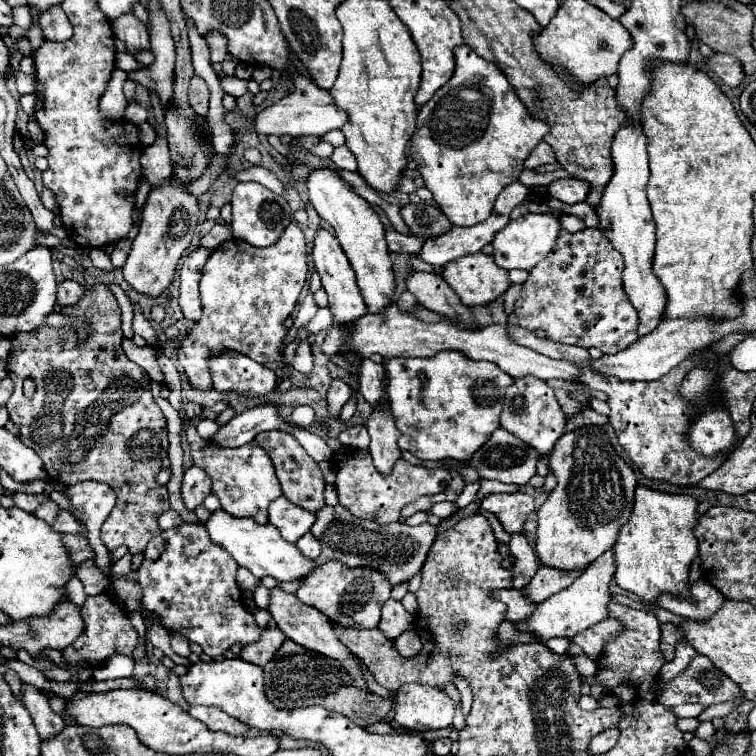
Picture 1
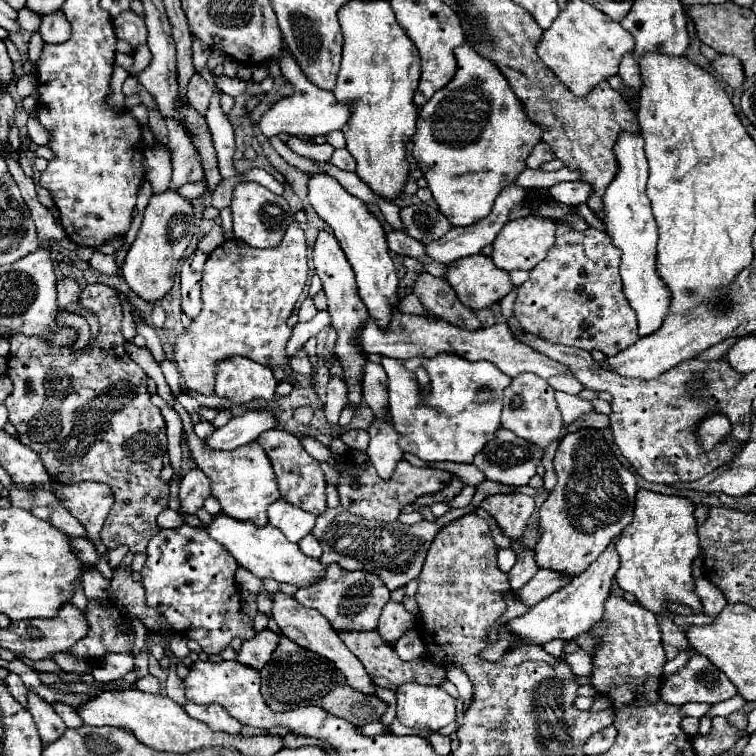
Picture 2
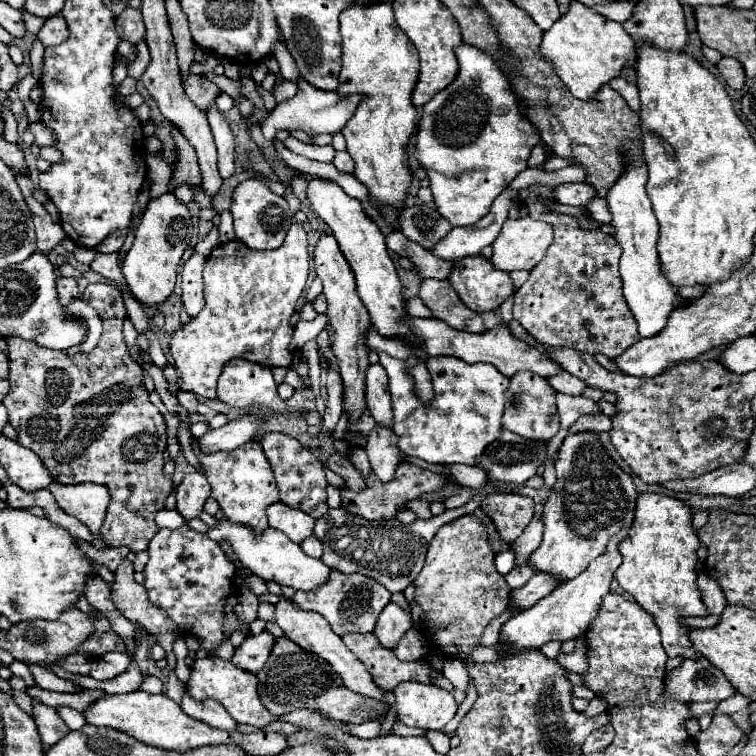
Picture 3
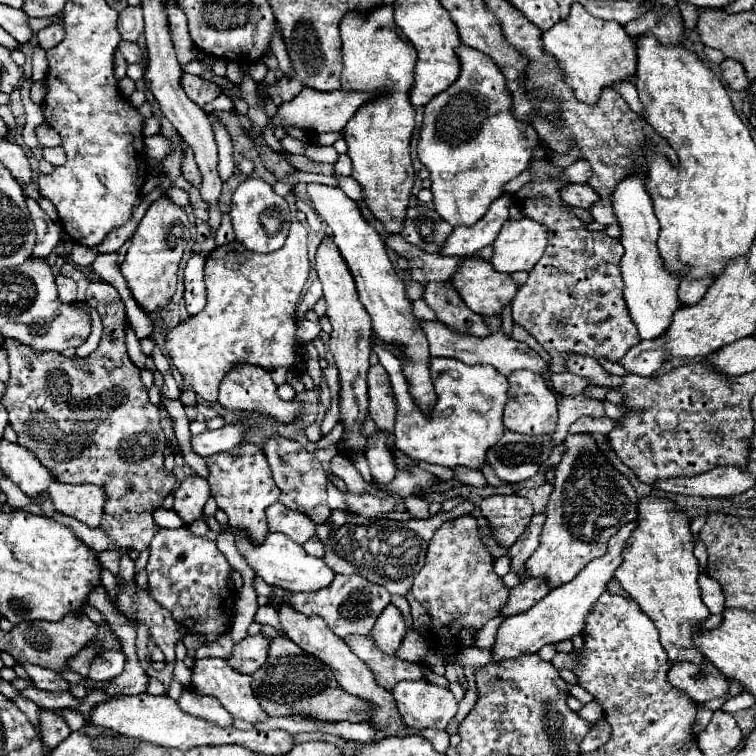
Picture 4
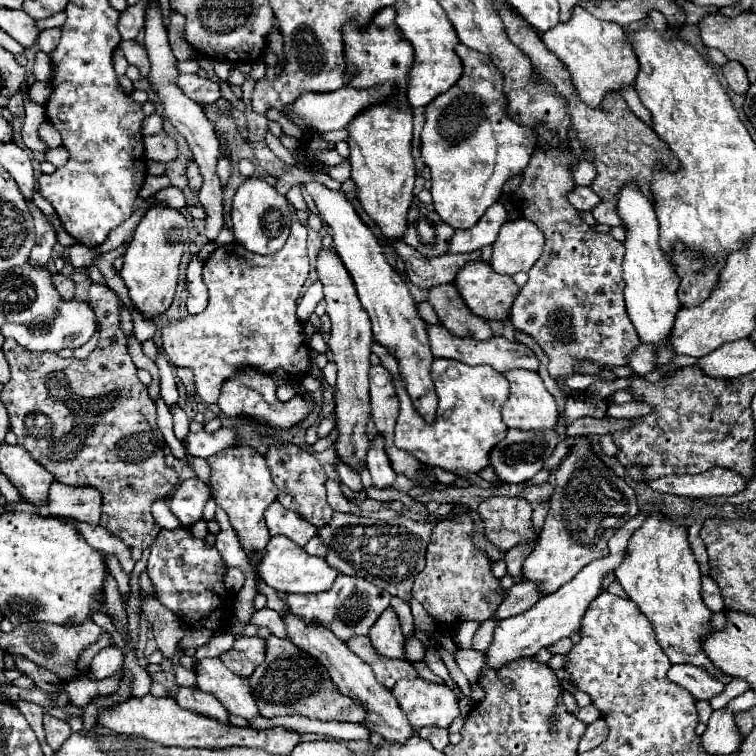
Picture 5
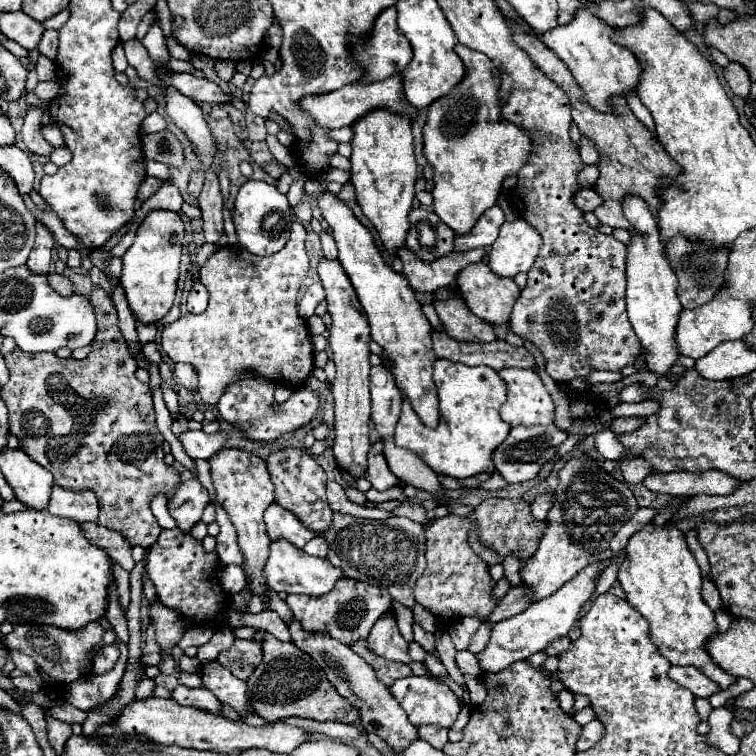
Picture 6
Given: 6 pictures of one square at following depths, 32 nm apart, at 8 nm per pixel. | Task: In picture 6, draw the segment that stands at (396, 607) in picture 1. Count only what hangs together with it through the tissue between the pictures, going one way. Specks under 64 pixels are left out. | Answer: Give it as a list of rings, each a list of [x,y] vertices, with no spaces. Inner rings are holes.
[[[392,610],[384,612],[384,616],[380,616],[380,620],[374,624],[374,628],[370,630],[370,636],[368,636],[368,646],[378,656],[408,664],[414,670],[414,674],[418,674],[418,676],[426,676],[426,678],[432,676],[426,670],[423,662],[410,660],[408,642],[402,638],[402,634],[398,630],[398,624],[396,624],[396,618],[392,616]]]

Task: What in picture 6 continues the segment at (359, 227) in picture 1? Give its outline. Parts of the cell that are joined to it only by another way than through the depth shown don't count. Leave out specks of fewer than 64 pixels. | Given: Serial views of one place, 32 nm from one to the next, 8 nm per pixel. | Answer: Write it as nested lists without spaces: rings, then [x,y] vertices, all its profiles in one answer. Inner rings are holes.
[[[306,186],[304,190],[316,198],[324,220],[332,228],[332,236],[338,246],[338,260],[344,266],[358,294],[362,310],[368,316],[372,340],[378,342],[384,348],[384,356],[394,362],[392,374],[396,378],[396,386],[402,390],[404,396],[408,396],[420,420],[428,426],[436,426],[438,394],[432,380],[432,364],[436,360],[430,340],[432,326],[422,314],[420,302],[416,300],[408,280],[402,274],[392,272],[392,268],[384,262],[372,232],[354,216],[352,208],[338,194],[322,190],[322,186]]]

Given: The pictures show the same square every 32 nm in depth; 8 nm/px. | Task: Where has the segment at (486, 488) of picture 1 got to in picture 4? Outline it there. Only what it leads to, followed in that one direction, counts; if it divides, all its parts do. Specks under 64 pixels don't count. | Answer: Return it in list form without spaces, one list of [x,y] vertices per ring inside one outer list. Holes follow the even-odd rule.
[[[466,500],[450,512],[440,512],[436,516],[430,516],[428,520],[410,520],[410,522],[398,522],[386,518],[368,520],[352,512],[332,510],[326,522],[316,524],[316,536],[322,540],[326,550],[322,560],[338,574],[360,574],[380,586],[386,586],[390,594],[406,596],[408,588],[414,582],[414,576],[424,566],[428,544],[434,532],[440,528],[440,524],[470,514],[474,508],[476,506]]]

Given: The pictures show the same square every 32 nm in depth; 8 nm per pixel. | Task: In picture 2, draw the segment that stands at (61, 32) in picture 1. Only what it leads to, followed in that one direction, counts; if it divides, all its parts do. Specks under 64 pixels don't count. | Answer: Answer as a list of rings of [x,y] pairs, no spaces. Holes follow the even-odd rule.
[[[56,10],[52,14],[42,16],[40,34],[42,34],[42,40],[44,42],[56,44],[56,42],[66,42],[68,36],[72,34],[72,28],[70,28],[64,12],[62,10]]]

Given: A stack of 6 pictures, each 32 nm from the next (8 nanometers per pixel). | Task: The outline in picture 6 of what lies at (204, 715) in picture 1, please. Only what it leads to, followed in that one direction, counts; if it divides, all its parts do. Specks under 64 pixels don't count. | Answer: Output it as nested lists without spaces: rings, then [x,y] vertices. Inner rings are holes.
[[[176,686],[172,692],[172,698],[180,704],[180,706],[188,706],[188,708],[196,708],[196,710],[204,710],[216,716],[224,716],[222,712],[222,704],[216,700],[216,696],[212,696],[212,692],[204,690],[204,688],[188,688],[188,686]]]

